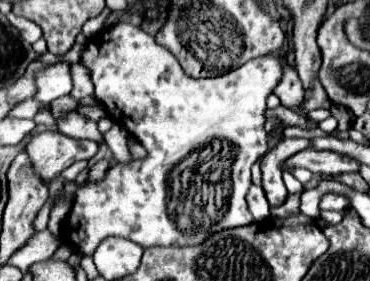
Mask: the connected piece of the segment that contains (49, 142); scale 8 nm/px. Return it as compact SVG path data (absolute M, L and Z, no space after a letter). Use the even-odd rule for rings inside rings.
M57 130L39 132L27 144L27 152L37 174L47 182L67 166L79 160L91 160L97 150L99 144L95 144L93 140L73 140L59 134Z

